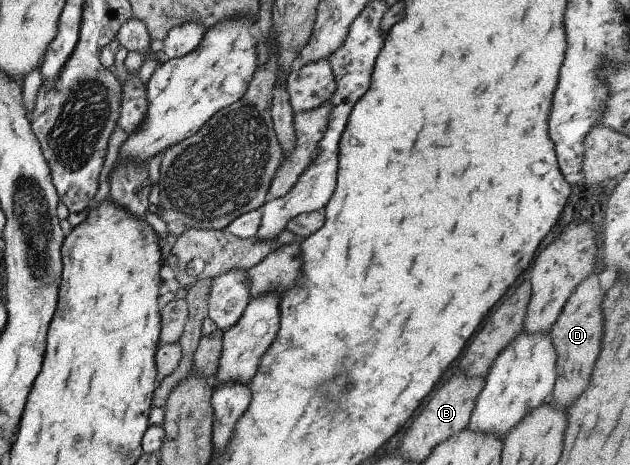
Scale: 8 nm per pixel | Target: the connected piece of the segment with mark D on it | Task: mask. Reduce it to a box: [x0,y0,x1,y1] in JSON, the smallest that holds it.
[549,270,602,408]

